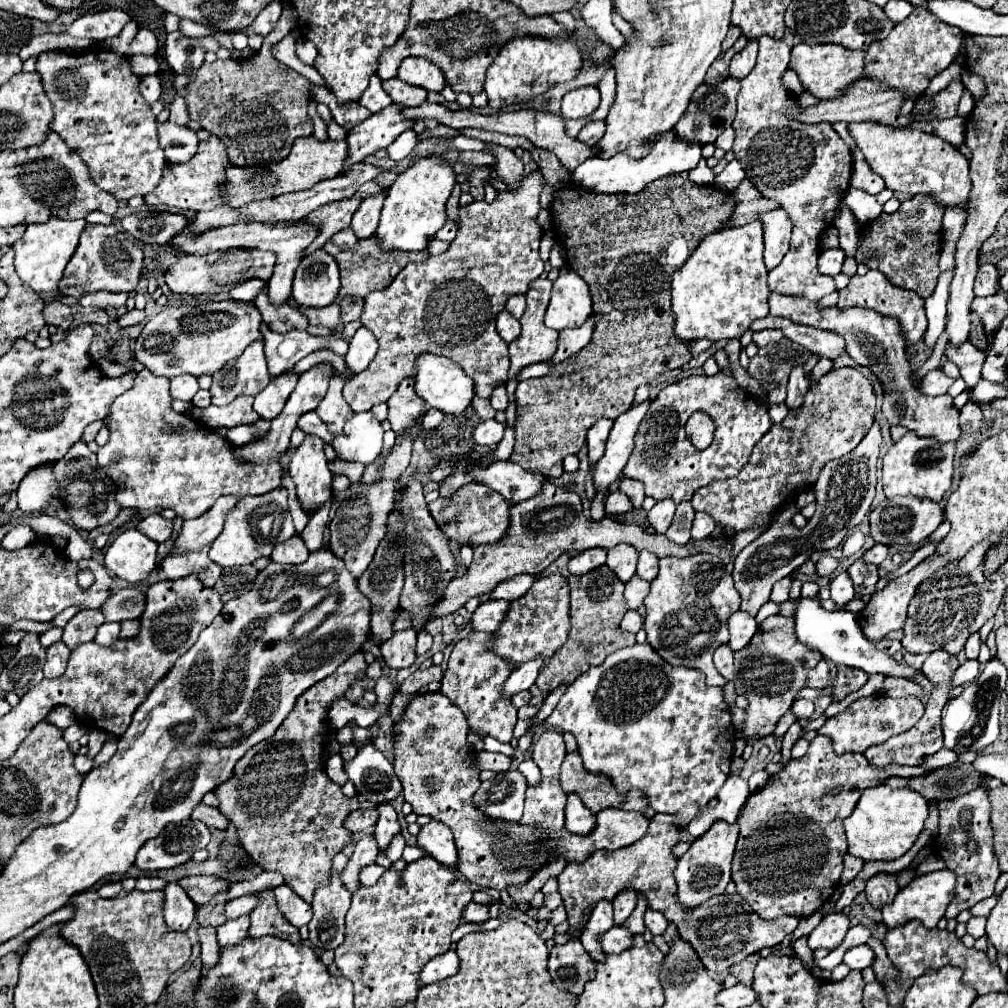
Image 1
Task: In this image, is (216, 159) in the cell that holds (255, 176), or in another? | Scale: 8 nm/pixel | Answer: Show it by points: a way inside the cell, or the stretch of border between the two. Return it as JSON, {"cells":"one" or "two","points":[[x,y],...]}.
{"cells":"two","points":[[225,205],[224,195],[221,191],[221,184],[223,181],[227,180],[227,176],[225,175],[225,169],[226,166],[230,164]]}

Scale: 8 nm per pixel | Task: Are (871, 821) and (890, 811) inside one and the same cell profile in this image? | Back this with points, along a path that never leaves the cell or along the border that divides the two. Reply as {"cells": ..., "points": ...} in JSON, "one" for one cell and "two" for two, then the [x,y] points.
{"cells":"one","points":[[881,815]]}

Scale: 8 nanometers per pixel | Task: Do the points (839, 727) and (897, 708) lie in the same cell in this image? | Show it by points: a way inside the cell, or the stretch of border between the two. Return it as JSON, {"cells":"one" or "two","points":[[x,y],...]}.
{"cells":"one","points":[[871,728]]}

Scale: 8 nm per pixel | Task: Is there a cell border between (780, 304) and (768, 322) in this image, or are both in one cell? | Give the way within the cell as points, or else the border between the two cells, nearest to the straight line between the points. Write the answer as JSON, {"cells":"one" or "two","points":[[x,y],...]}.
{"cells":"two","points":[[769,314],[775,317],[787,318],[792,322],[816,327],[820,330],[838,333],[846,341],[846,350]]}

